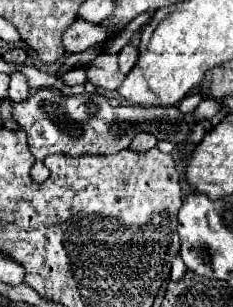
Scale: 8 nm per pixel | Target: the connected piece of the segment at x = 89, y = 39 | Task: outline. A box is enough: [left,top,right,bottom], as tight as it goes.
[63,18,115,52]

